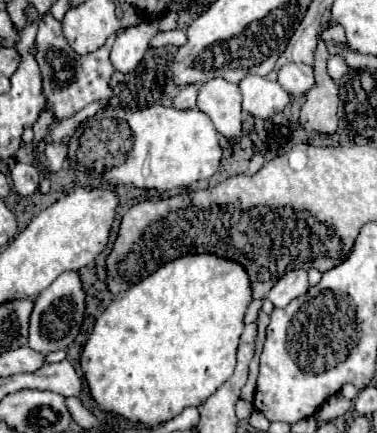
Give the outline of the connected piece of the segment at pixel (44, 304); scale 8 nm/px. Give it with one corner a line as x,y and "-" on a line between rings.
67,271
59,275
41,295
35,299
33,313
29,317
29,347
39,353
51,353
59,349
67,349
69,343
75,341
83,323
85,311
85,291
81,287
81,279
77,271

